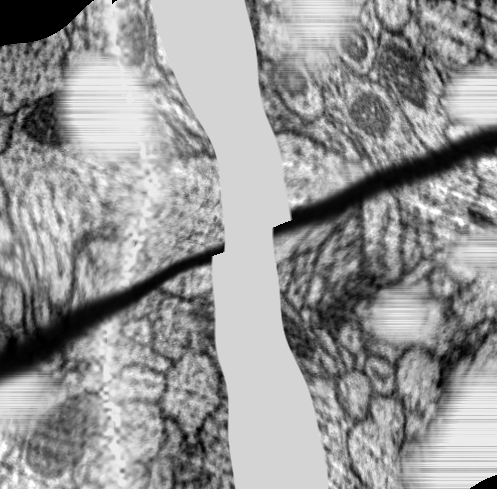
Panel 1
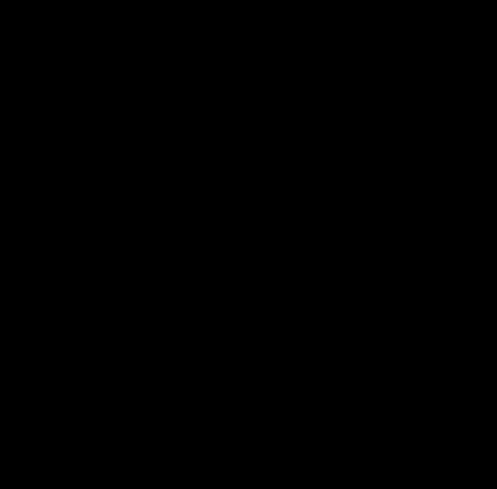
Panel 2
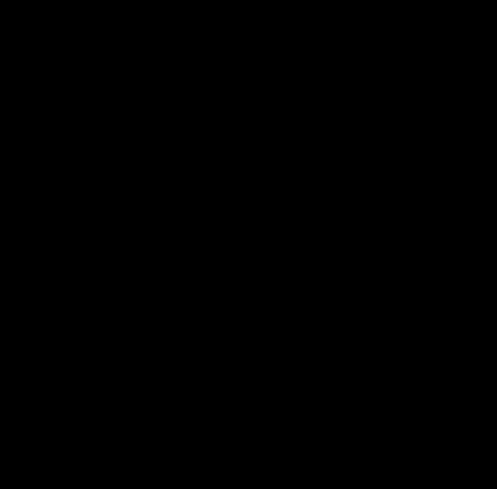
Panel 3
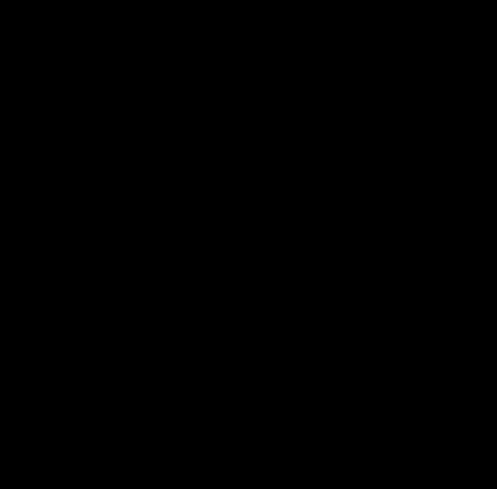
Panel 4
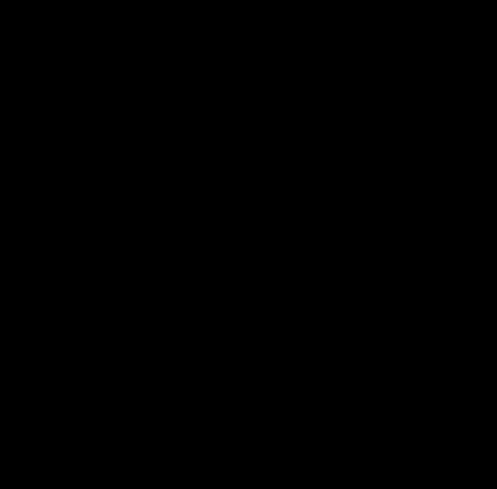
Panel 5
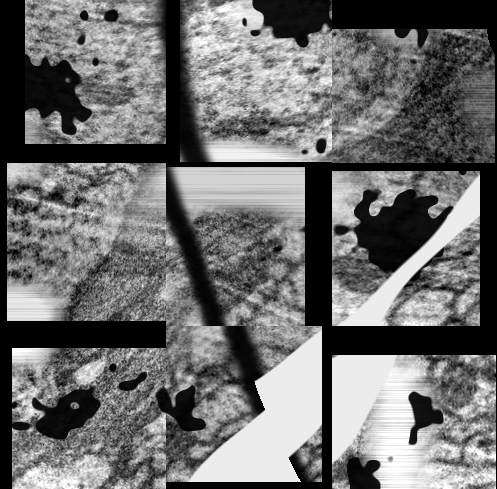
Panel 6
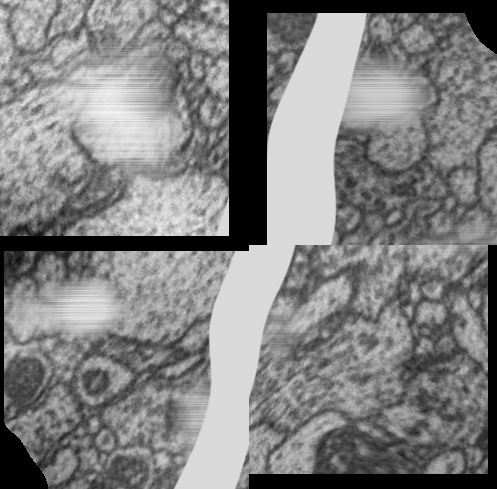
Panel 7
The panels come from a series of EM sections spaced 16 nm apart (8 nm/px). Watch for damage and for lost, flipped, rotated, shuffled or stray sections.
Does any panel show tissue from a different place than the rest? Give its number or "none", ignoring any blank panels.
6

